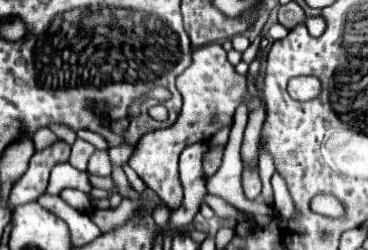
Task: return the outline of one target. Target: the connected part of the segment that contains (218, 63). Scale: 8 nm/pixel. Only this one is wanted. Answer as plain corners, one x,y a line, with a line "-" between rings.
209,43
209,45
203,45
203,47
197,47
193,51
193,63
177,77
177,89
179,93
183,95
183,109
177,117
177,121
167,127
167,129
155,129
155,131
149,131
145,133
131,159
129,159
129,165
131,169
143,179
143,183
153,189
171,209
177,209
183,201
183,189
181,189
181,181
179,181
179,171
177,171
177,161
179,161
179,155
181,151
189,145
189,143
199,143
199,141
207,141
215,131
219,131
223,125
229,125
233,121
233,115
235,115
235,109
241,105
241,97
245,95
245,77
243,75
237,75
233,65
227,61
227,53
225,49
219,45
219,43

